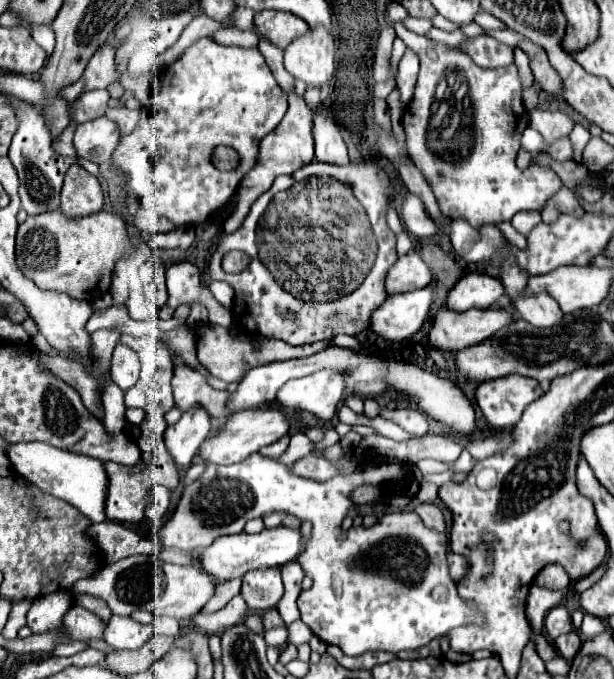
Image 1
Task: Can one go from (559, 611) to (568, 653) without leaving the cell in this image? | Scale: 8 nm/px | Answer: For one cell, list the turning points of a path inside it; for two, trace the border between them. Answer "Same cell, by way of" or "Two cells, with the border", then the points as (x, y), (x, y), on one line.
Two cells, with the border (551, 641), (553, 639), (558, 638), (558, 636), (570, 633), (574, 630)

